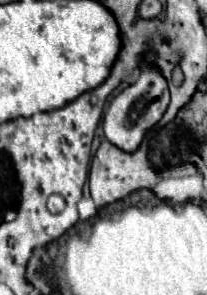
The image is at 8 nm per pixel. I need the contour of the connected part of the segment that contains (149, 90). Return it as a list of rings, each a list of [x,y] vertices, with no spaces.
[[[143,64],[139,70],[137,82],[131,84],[127,90],[123,90],[121,94],[117,94],[111,100],[111,104],[103,116],[105,138],[127,154],[135,152],[139,148],[139,144],[143,142],[145,134],[163,118],[167,106],[169,106],[169,88],[167,88],[165,78],[159,74],[159,70],[155,66]]]

